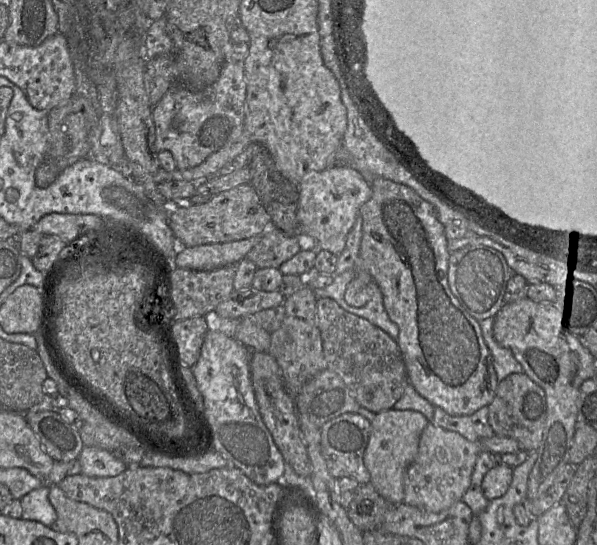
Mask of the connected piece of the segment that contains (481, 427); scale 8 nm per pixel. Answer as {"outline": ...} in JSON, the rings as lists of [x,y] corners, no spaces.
{"outline":[[[488,405],[481,407],[471,415],[453,416],[439,407],[434,407],[431,423],[461,434],[467,440],[475,442],[494,435],[488,422]]]}

